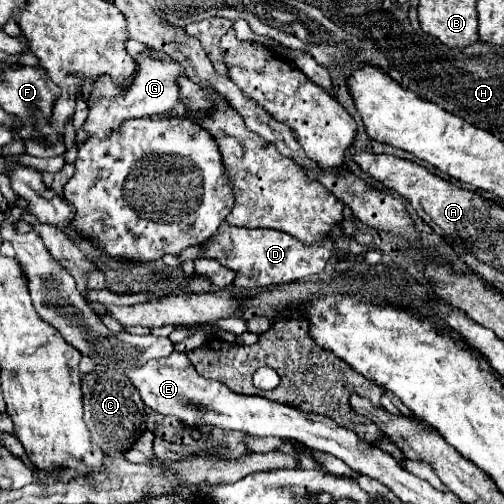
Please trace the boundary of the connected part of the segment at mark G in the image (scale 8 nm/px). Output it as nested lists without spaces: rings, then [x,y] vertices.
[[[152,50],[152,54],[142,54],[136,58],[138,72],[134,76],[132,86],[118,88],[108,76],[100,76],[94,80],[92,98],[88,102],[88,118],[84,122],[84,128],[90,136],[108,136],[112,130],[116,130],[124,120],[130,118],[146,118],[146,116],[160,116],[170,110],[180,100],[180,88],[176,84],[176,78],[184,72],[182,66],[166,56],[164,52]]]

